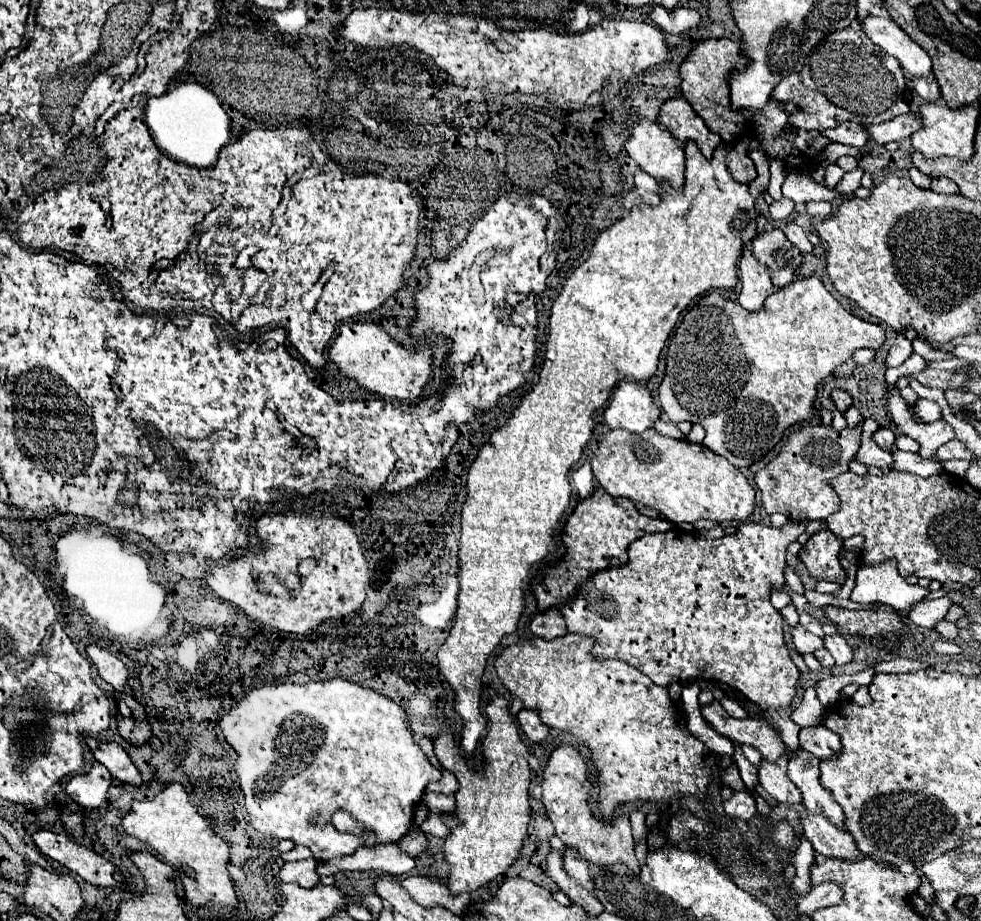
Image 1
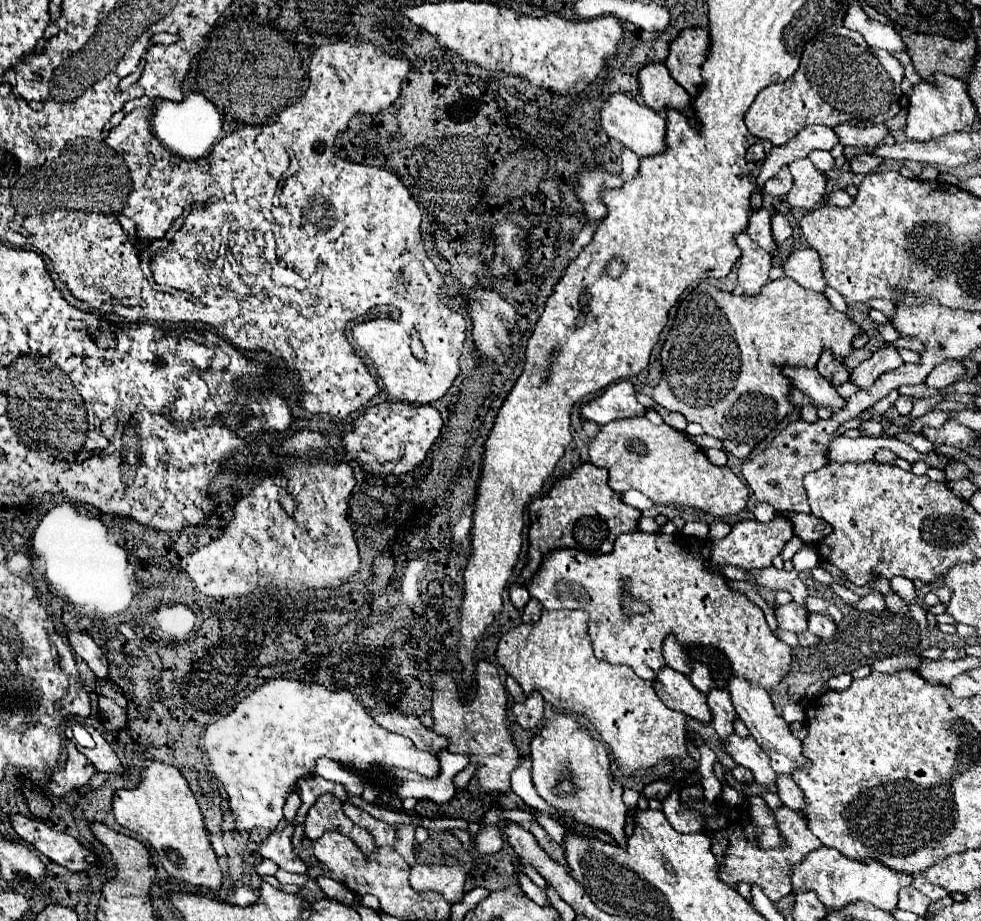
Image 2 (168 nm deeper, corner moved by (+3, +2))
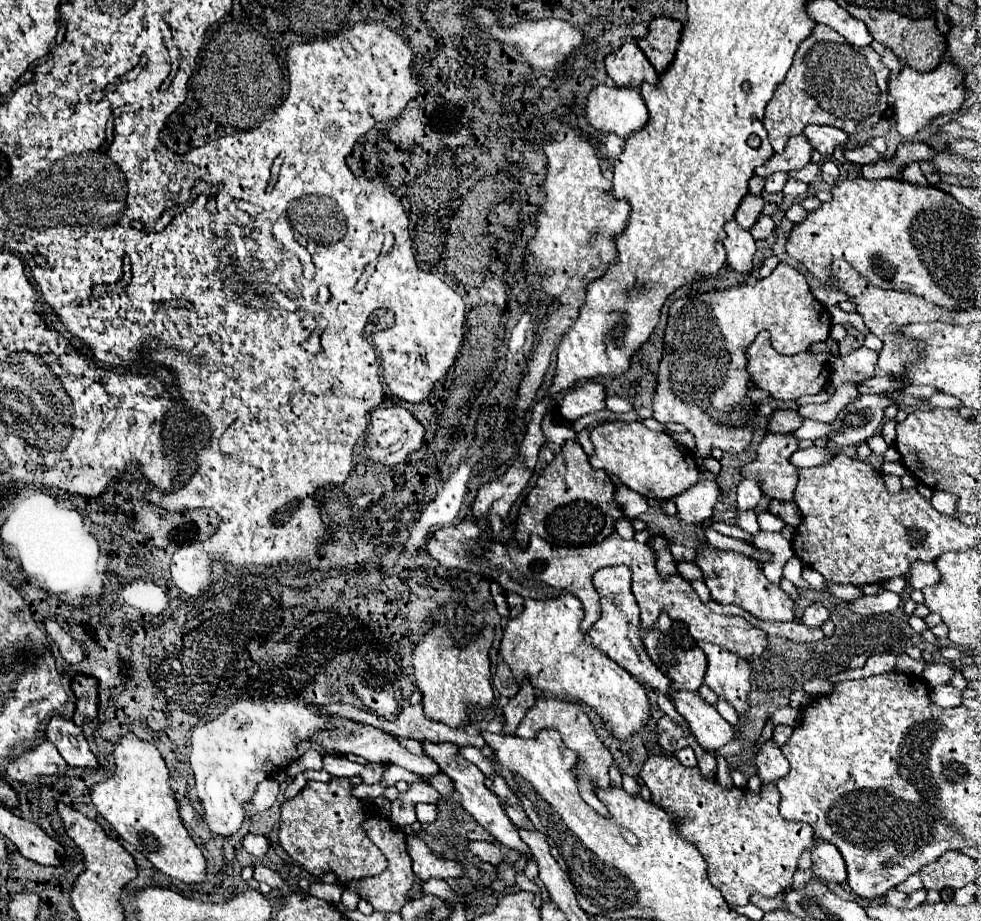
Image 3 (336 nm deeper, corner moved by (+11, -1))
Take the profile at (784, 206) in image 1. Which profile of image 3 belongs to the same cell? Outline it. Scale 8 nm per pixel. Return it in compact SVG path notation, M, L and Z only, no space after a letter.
M779 171L772 173L770 177L766 177L766 191L768 193L778 193L782 191L782 187L786 185L786 182L790 179L787 172Z

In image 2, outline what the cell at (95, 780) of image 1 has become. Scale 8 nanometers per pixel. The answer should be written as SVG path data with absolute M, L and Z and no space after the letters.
M66 742L66 752L68 752L68 758L66 758L64 766L60 766L58 772L52 772L50 780L46 784L48 790L56 796L64 796L66 792L70 792L74 788L84 786L96 772L92 768L92 764L88 764L88 760L76 750L76 746L72 742Z

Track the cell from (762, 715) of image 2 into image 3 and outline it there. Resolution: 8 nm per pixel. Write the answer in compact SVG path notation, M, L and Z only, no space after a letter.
M698 643L702 651L708 657L708 671L704 677L704 683L724 701L728 701L740 719L746 717L750 703L748 703L748 693L750 693L750 665L740 659L738 655L732 655L720 645L712 643Z

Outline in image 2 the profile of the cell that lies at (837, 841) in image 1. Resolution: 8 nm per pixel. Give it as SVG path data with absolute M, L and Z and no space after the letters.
M778 774L776 788L778 788L778 796L782 804L796 810L804 818L804 796L800 796L800 788L796 788L794 780L788 774Z

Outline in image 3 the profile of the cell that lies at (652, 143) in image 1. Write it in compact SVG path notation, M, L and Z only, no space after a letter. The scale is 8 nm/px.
M598 85L588 95L586 119L598 131L616 133L618 137L628 139L628 135L642 131L648 125L650 115L638 91Z

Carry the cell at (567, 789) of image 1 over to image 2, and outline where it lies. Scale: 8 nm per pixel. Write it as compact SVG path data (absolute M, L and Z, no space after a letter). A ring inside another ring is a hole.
M554 712L546 724L542 724L540 732L534 736L532 744L532 780L536 784L538 794L552 806L556 806L562 814L570 814L576 820L602 828L608 832L616 844L626 844L624 824L626 824L626 804L622 802L622 786L614 780L610 772L610 758L604 742L586 732L578 718ZM562 776L572 776L576 786L580 788L576 794L554 794L554 786Z

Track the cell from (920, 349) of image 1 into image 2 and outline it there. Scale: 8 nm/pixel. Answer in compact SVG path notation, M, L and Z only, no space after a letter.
M874 322L876 324L876 330L878 330L878 334L884 338L884 342L896 342L900 336L894 332L894 328L892 328L892 324L878 324L878 322Z

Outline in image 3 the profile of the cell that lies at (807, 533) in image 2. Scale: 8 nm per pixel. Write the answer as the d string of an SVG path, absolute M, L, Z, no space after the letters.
M770 501L770 507L768 507L768 511L772 513L772 515L776 515L776 517L780 517L786 525L790 525L790 527L798 527L802 521L804 521L804 517L800 515L800 509L794 505L794 503L780 503L780 501Z

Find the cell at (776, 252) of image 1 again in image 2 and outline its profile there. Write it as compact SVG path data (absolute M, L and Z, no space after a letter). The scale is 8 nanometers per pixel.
M760 208L760 210L754 210L750 214L750 222L748 222L748 228L746 228L748 236L760 244L764 250L768 252L774 252L776 244L772 240L772 230L770 230L770 212L766 208Z

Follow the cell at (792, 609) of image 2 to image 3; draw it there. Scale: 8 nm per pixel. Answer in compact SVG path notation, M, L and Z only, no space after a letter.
M698 547L696 551L700 553L696 565L702 569L706 585L718 603L722 603L722 605L734 603L764 621L796 621L794 601L780 587L772 585L764 577L764 573L762 573L762 569L758 569L756 561L744 557L742 553L718 551L714 547Z

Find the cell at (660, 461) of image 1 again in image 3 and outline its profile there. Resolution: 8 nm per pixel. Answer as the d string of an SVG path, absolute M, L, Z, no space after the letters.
M642 421L602 423L590 433L594 453L588 457L594 469L604 469L610 477L618 477L622 485L646 499L668 501L700 481L700 469L694 453L674 441L668 433L652 431Z

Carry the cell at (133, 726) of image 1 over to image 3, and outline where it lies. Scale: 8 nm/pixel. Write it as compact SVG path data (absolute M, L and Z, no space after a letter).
M76 675L72 681L72 689L76 695L74 723L82 727L84 723L98 717L98 705L100 705L98 681L94 677L88 677L88 675Z

